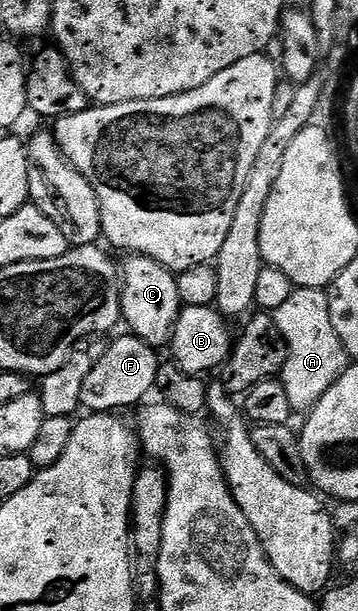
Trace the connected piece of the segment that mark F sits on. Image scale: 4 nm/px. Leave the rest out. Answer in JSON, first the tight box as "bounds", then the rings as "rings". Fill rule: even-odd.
{"bounds":[81,333,161,413],"rings":[[[123,333],[120,339],[106,344],[93,369],[89,369],[89,377],[85,377],[85,389],[81,389],[83,407],[91,413],[123,413],[126,407],[138,408],[148,398],[146,395],[156,390],[161,362],[159,355],[156,348],[130,333]]]}

